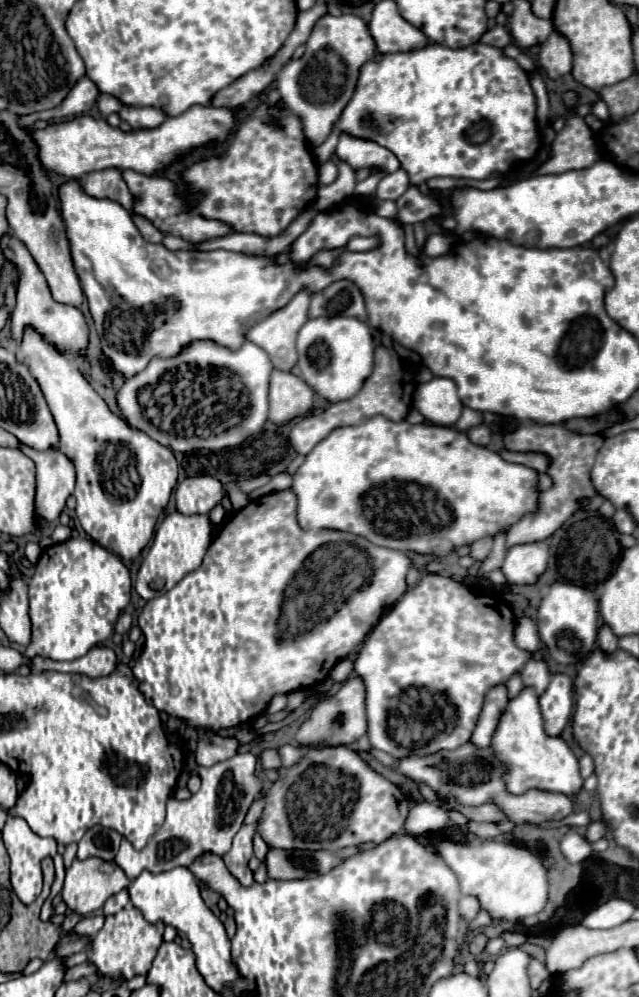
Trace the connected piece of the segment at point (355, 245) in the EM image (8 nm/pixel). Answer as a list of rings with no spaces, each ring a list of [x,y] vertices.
[[[354,237],[354,239],[350,239],[350,245],[346,249],[366,251],[366,249],[372,249],[374,245],[376,245],[376,237]]]

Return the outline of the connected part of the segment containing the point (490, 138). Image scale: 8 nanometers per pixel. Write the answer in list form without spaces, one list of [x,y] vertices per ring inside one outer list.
[[[430,43],[412,53],[386,53],[368,61],[360,69],[358,87],[334,125],[330,137],[312,153],[318,165],[334,155],[338,133],[354,133],[354,137],[370,137],[390,149],[408,171],[410,183],[418,185],[432,177],[454,179],[488,179],[490,175],[506,175],[516,163],[530,161],[540,149],[540,133],[536,123],[536,97],[528,83],[526,71],[500,49],[474,43],[462,49],[450,49]]]

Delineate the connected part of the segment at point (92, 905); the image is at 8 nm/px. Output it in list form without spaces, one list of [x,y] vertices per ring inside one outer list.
[[[98,857],[84,859],[84,861],[74,859],[72,865],[70,865],[70,869],[66,869],[66,879],[64,879],[64,887],[62,887],[62,901],[74,913],[86,917],[86,915],[96,913],[98,909],[102,909],[102,905],[106,903],[106,899],[112,897],[112,895],[116,895],[124,887],[128,887],[128,883],[130,883],[128,877],[114,863],[102,861]]]

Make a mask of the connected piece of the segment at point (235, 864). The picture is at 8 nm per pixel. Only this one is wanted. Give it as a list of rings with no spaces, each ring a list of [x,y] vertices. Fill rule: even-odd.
[[[256,823],[252,825],[244,825],[236,837],[232,839],[232,847],[230,851],[224,855],[224,863],[228,867],[228,871],[244,885],[252,885],[252,871],[248,869],[248,859],[254,855],[252,851],[252,835],[256,833]]]

